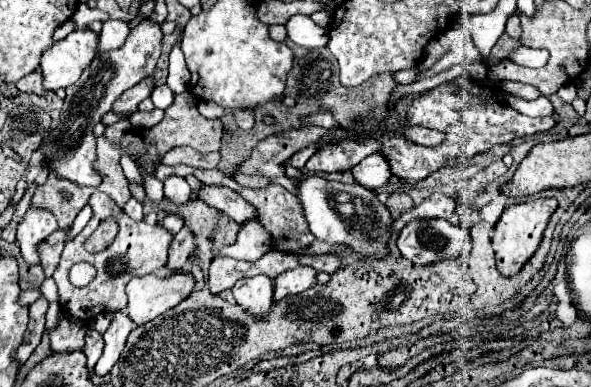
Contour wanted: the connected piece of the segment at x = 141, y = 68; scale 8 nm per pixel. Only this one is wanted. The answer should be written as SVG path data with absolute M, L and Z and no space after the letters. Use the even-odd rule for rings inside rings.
M149 19L141 21L137 27L131 29L125 45L115 51L101 51L93 59L93 63L83 71L77 83L67 87L67 97L63 101L59 125L49 135L41 151L41 161L49 167L51 173L57 173L61 179L69 179L77 185L93 185L101 183L101 177L93 171L95 161L95 135L93 127L101 121L105 113L113 109L113 103L121 97L123 91L137 85L141 79L151 77L161 55L161 27Z

